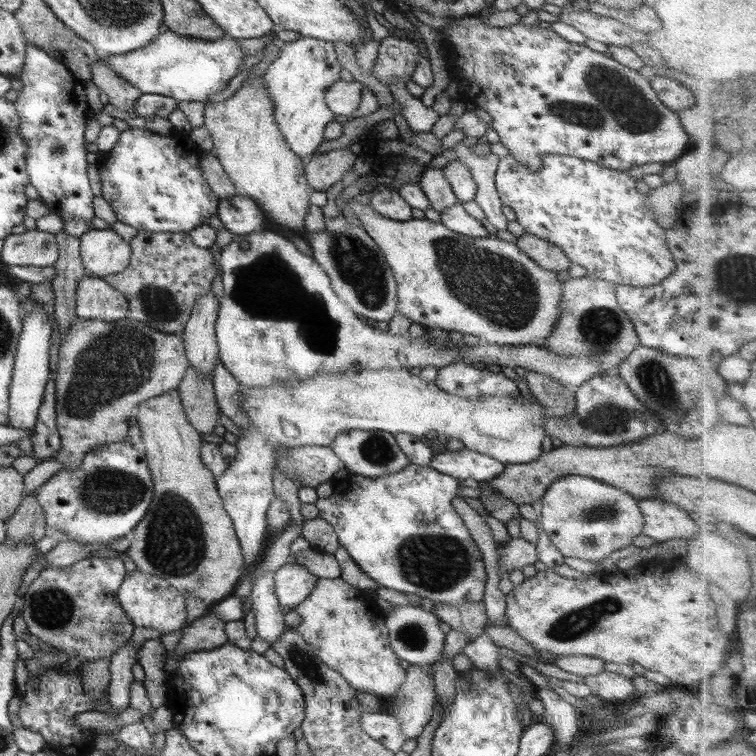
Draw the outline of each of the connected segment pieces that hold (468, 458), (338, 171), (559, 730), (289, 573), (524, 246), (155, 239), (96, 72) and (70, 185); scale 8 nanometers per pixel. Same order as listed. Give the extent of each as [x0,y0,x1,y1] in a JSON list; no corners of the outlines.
[[429,448,505,483],[304,149,357,191],[533,687,579,750],[274,561,319,610],[517,233,572,272],[102,231,219,334],[91,58,142,117],[15,41,94,228]]

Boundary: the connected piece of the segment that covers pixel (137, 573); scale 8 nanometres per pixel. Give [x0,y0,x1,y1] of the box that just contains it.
[117,569,187,635]

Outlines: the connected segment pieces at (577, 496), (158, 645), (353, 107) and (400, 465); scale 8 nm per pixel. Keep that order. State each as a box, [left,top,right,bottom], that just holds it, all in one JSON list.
[[538,476,645,562],[137,639,168,711],[324,81,365,118],[329,430,411,479]]

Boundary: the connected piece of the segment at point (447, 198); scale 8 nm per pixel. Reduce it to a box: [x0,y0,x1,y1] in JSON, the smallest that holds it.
[418,168,459,213]

